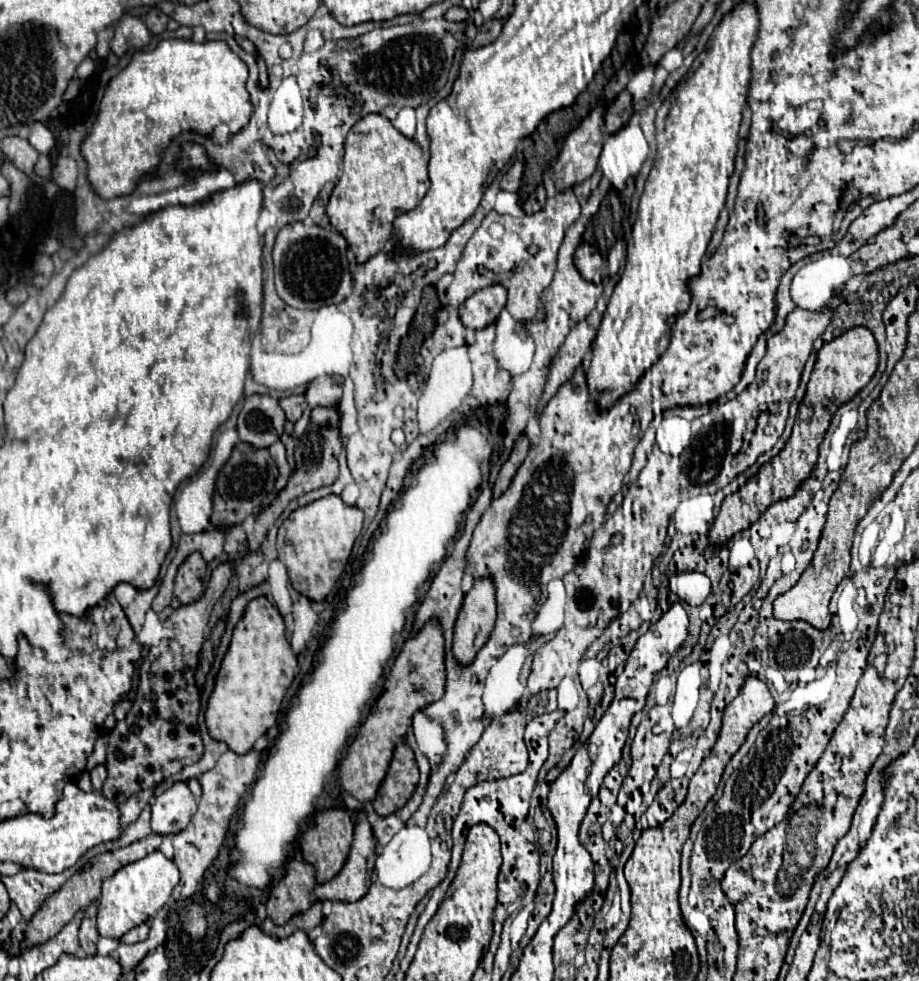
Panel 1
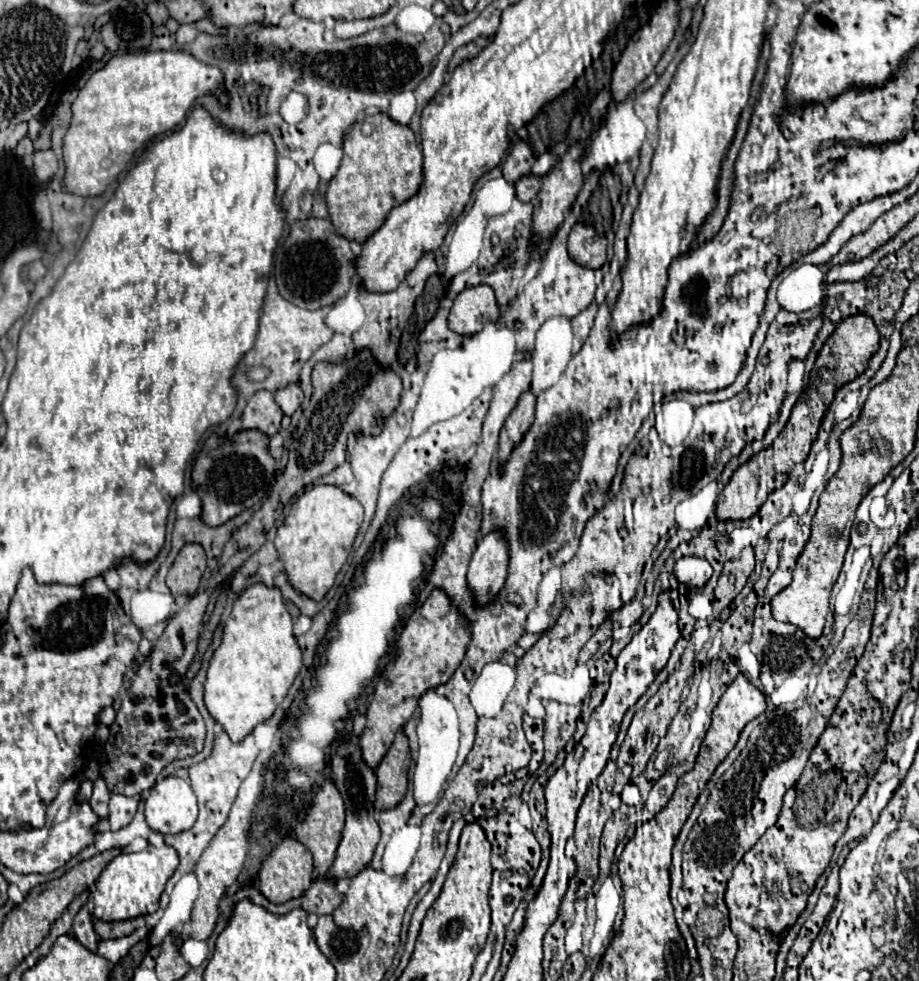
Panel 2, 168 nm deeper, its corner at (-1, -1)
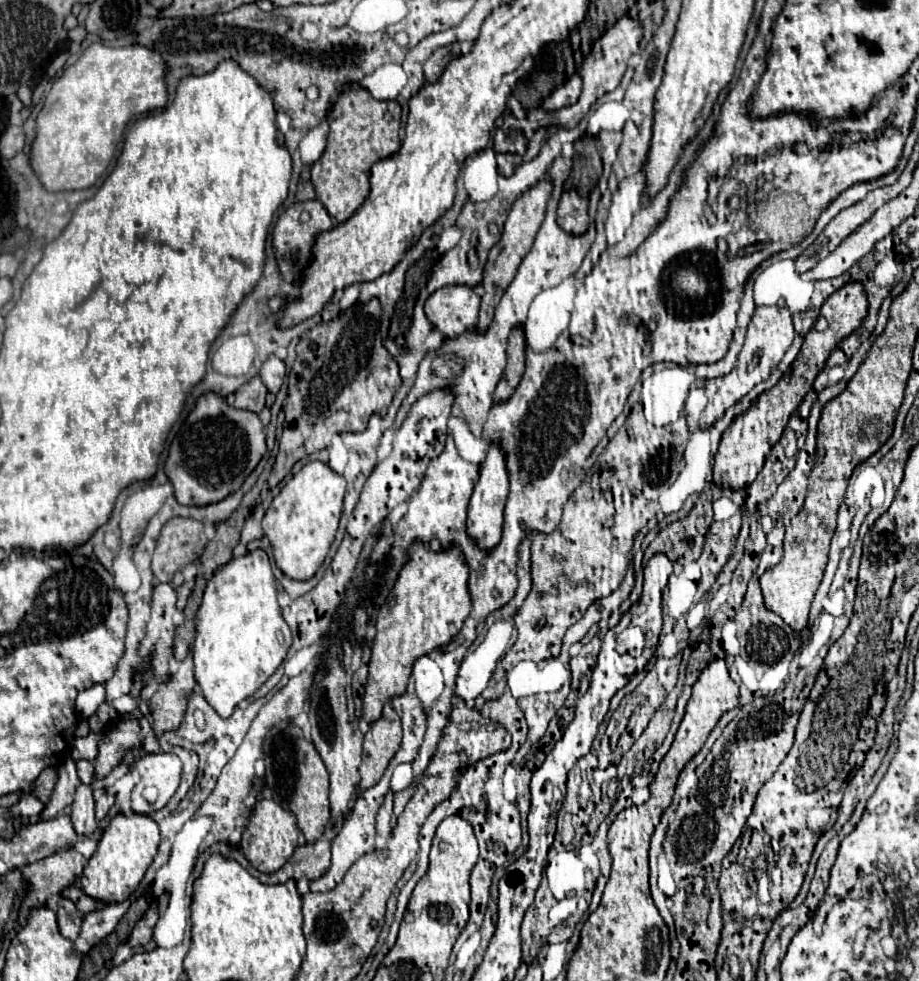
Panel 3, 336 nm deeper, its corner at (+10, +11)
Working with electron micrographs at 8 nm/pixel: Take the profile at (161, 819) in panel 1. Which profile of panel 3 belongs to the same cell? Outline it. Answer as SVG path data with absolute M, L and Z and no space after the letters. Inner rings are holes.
M145 753L143 757L137 757L131 763L131 771L139 775L139 783L133 787L133 811L151 815L153 811L167 805L167 801L173 797L173 793L179 787L181 781L181 759L175 753Z

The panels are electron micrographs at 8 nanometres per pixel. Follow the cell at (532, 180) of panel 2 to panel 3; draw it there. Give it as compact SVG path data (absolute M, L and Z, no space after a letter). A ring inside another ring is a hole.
M497 153L497 169L501 175L511 175L515 169L515 161L511 153Z

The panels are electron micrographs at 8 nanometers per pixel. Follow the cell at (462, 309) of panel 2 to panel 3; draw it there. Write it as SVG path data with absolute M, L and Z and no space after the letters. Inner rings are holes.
M441 287L425 301L425 315L445 339L455 339L477 323L479 303L471 287Z

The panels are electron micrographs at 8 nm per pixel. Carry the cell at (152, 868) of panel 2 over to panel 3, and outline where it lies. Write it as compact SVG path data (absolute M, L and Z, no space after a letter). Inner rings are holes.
M117 813L115 817L111 817L109 825L103 829L99 847L95 855L89 859L89 863L85 865L83 875L79 877L81 889L89 897L103 903L125 901L137 889L147 867L157 855L157 845L159 845L159 827L149 815Z

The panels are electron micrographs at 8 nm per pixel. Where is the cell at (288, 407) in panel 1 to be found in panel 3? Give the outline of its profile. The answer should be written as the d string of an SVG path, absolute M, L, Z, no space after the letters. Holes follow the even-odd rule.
M269 355L267 361L263 363L261 367L261 373L259 373L261 381L265 383L265 387L271 391L271 393L277 393L279 387L283 385L283 379L285 379L285 363L275 357L275 355Z

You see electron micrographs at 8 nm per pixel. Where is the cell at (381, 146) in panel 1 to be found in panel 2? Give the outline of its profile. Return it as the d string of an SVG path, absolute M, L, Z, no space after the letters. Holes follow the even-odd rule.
M384 113L360 119L344 137L344 159L326 193L326 205L338 235L364 243L386 221L388 213L420 191L424 181L422 151L410 127L394 123Z

